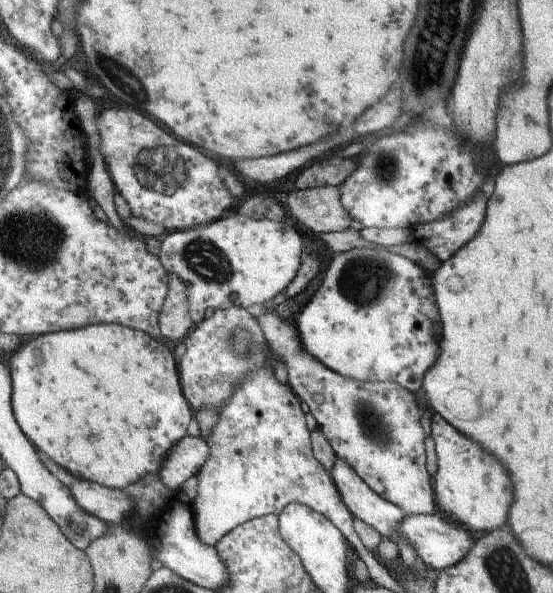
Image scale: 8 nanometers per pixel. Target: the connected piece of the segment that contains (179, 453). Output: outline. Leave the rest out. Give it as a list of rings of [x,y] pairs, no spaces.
[[[185,436],[175,444],[159,472],[160,480],[173,491],[182,490],[184,483],[201,471],[211,457],[211,447],[203,436]]]

